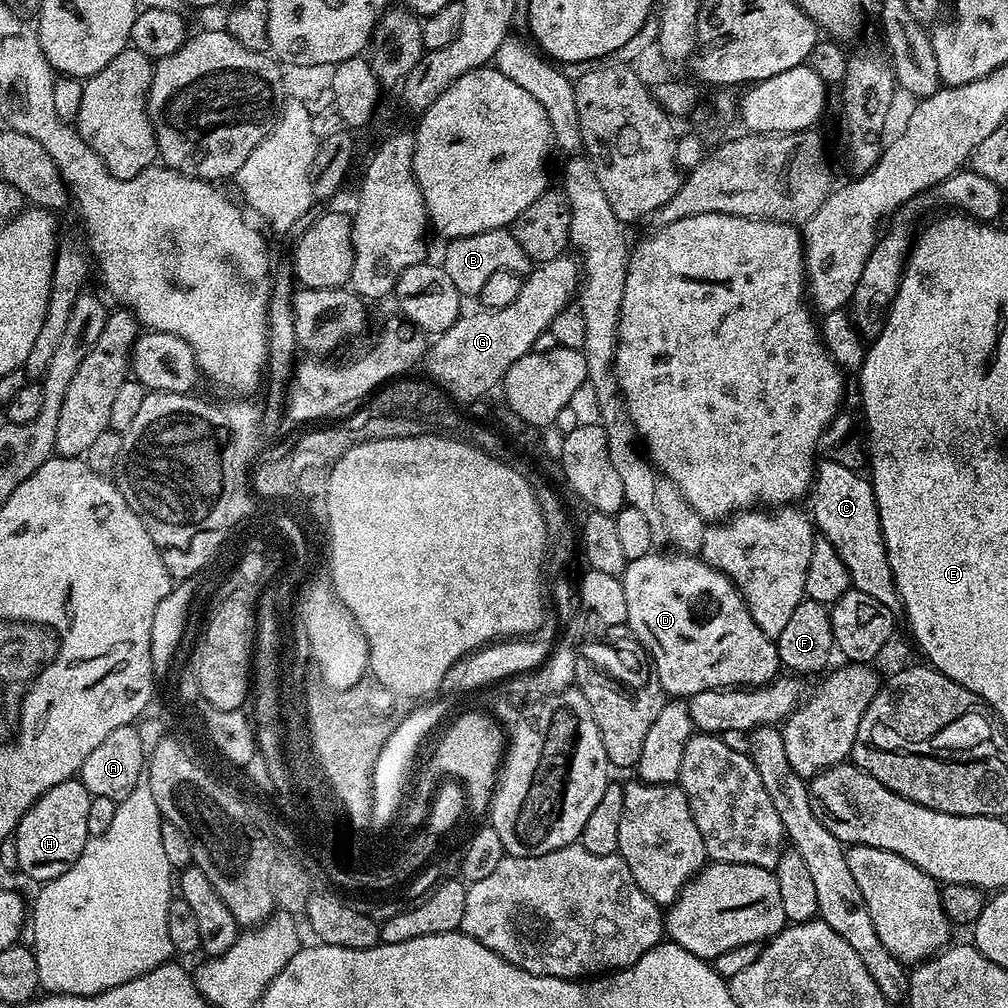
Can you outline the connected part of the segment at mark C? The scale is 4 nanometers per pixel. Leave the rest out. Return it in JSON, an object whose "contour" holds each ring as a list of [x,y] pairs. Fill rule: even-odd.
{"contour":[[[827,458],[821,459],[812,477],[810,519],[819,535],[838,550],[838,558],[842,558],[852,579],[852,588],[870,594],[882,602],[882,606],[896,610],[901,607],[900,595],[886,554],[872,481],[867,475],[860,475],[864,474],[857,469],[838,466],[838,462]]]}

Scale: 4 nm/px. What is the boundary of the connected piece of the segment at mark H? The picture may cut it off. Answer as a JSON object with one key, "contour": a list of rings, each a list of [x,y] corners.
{"contour":[[[78,778],[58,782],[58,786],[46,790],[46,794],[42,794],[42,798],[38,798],[34,806],[26,810],[16,827],[16,868],[24,871],[30,879],[40,880],[39,882],[47,882],[66,874],[66,870],[74,866],[78,854],[82,854],[88,841],[86,817],[92,797],[92,793],[86,790],[86,786]]]}

